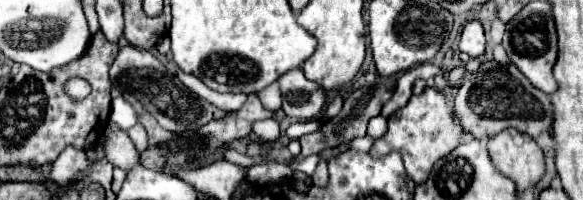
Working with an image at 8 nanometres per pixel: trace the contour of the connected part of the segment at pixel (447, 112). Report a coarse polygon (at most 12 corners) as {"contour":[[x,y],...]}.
{"contour":[[426,88],[388,118],[370,154],[398,150],[426,182],[464,130],[446,94]]}

